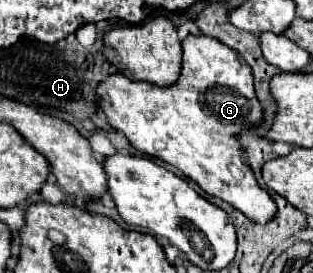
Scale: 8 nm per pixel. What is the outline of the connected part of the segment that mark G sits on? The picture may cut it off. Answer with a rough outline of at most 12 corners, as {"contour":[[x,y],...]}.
{"contour":[[183,40],[175,84],[121,72],[97,106],[131,146],[257,224],[275,202],[237,134],[261,120],[251,68]]}

